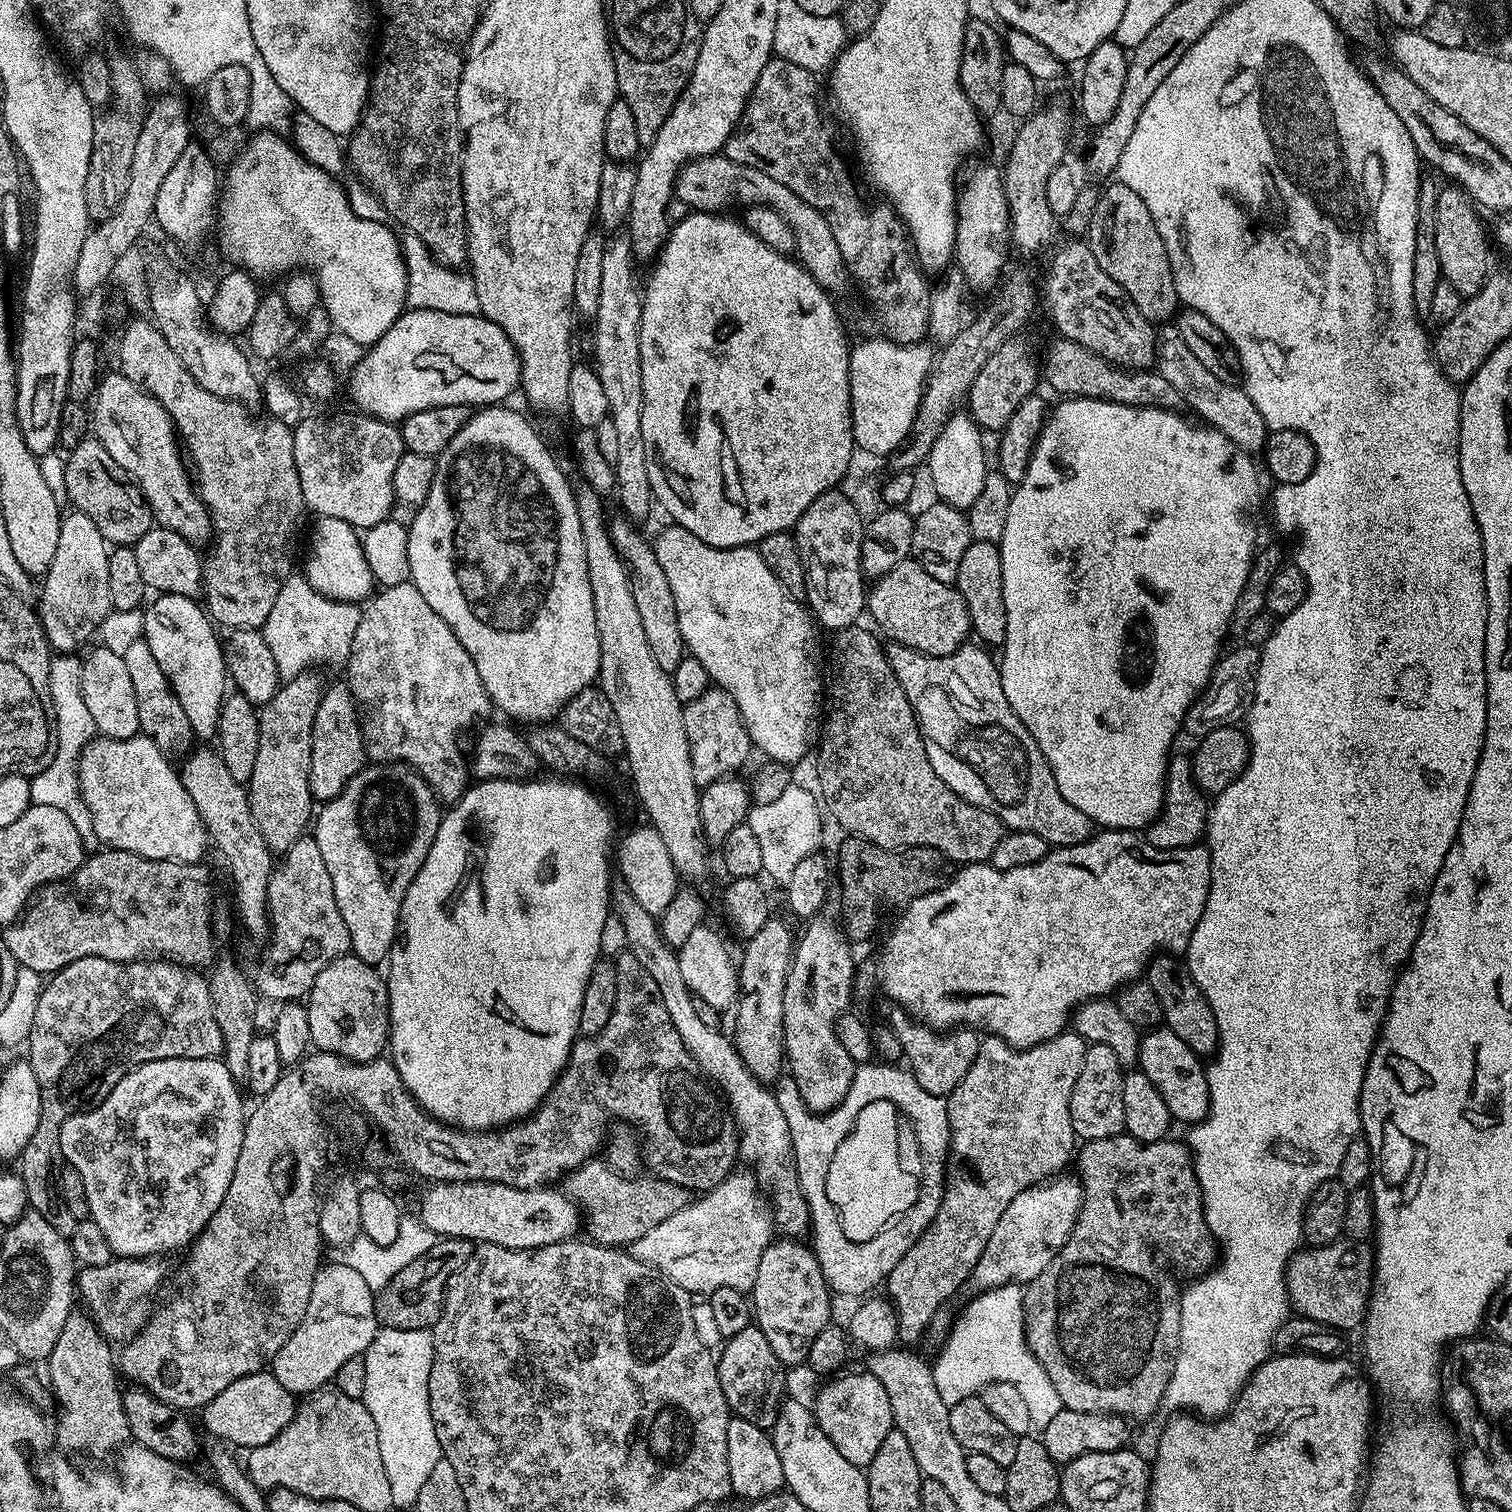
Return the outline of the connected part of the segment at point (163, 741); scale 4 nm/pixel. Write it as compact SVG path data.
M144 639L134 642L127 648L123 658L126 662L126 670L130 673L130 683L134 686L134 698L138 702L140 732L150 737L165 754L187 753L194 744L192 727L190 722L186 722L182 702L178 702L166 674L162 674L162 666L158 666L150 646Z

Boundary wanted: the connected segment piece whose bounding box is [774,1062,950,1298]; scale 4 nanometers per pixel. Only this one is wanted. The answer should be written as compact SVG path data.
M869 1062L859 1065L854 1074L854 1082L850 1082L850 1094L842 1098L842 1102L832 1112L817 1114L811 1112L802 1102L798 1090L794 1087L791 1079L784 1078L775 1085L774 1091L778 1098L778 1107L782 1114L786 1114L786 1126L790 1126L790 1138L792 1139L792 1159L796 1166L796 1177L800 1183L802 1194L808 1203L810 1217L811 1247L816 1253L822 1274L826 1278L829 1289L837 1297L856 1296L864 1298L875 1284L883 1285L888 1276L902 1262L902 1254L914 1246L914 1242L928 1229L934 1214L938 1214L938 1206L944 1197L944 1174L945 1172L932 1172L932 1176L926 1176L926 1186L920 1194L920 1200L900 1222L900 1226L894 1232L886 1232L882 1238L872 1240L864 1246L850 1244L844 1234L838 1230L838 1220L826 1200L826 1166L834 1152L834 1146L838 1138L848 1130L848 1126L856 1120L868 1108L868 1102L872 1098L894 1098L902 1104L902 1108L916 1118L918 1122L918 1140L920 1148L924 1146L924 1156L928 1160L940 1160L947 1165L948 1143L950 1142L950 1126L948 1125L948 1101L945 1097L935 1096L918 1086L911 1071L900 1068L891 1068L888 1064L876 1064Z

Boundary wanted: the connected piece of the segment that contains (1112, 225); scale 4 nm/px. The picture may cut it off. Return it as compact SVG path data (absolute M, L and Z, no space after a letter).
M1119 180L1112 183L1104 192L1099 193L1096 199L1095 210L1092 211L1091 222L1088 224L1086 240L1094 258L1102 270L1109 274L1110 278L1118 282L1125 290L1127 296L1134 302L1138 312L1153 324L1162 324L1171 321L1180 306L1177 288L1174 286L1173 270L1169 262L1169 254L1162 236L1158 234L1157 226L1150 217L1150 210L1145 202L1130 186L1126 186Z

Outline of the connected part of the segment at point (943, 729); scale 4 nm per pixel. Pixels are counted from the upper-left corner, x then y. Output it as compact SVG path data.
M889 643L886 655L910 706L916 712L916 721L920 724L920 733L924 735L926 754L934 774L954 790L966 802L994 814L1005 829L1029 832L1046 838L1050 846L1069 848L1086 842L1094 835L1094 825L1082 810L1070 806L1058 790L1058 782L1030 730L1014 714L1006 694L1002 690L1000 669L995 659L987 656L980 646L965 646L949 656L928 656L915 648L904 644Z

